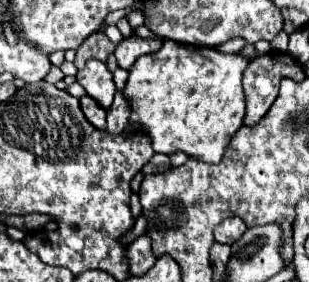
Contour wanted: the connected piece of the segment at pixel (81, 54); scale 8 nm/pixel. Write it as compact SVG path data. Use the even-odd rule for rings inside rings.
M98 31L98 33L90 35L90 39L84 39L82 47L78 47L78 51L76 51L76 67L82 69L88 59L106 61L112 51L114 51L114 45L110 43L110 39L102 31Z

